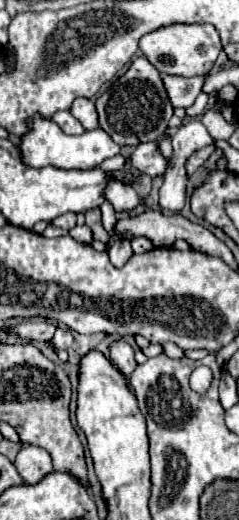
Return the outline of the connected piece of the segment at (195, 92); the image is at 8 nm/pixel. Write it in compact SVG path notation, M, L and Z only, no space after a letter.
M162 75L162 81L164 81L166 93L170 97L170 103L174 107L186 109L200 95L204 77L190 77L190 79L186 79L186 77L176 77L176 75Z

